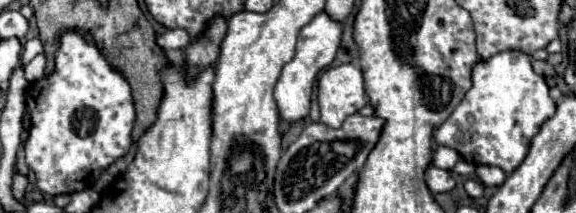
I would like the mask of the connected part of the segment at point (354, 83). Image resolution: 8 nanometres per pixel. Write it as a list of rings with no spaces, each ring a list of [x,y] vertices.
[[[356,64],[326,68],[318,80],[320,120],[330,128],[340,128],[346,116],[368,104],[362,70]]]

